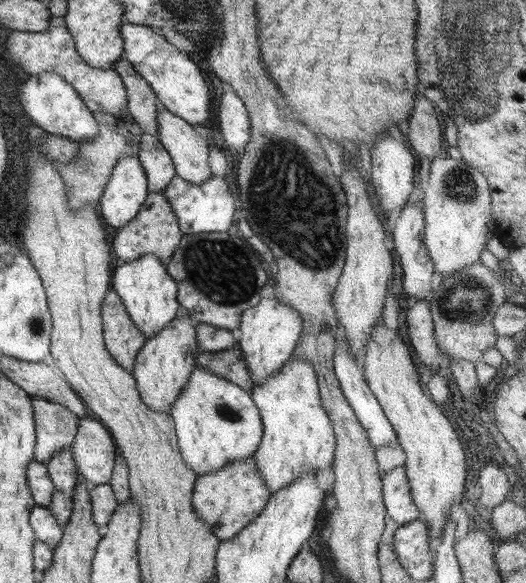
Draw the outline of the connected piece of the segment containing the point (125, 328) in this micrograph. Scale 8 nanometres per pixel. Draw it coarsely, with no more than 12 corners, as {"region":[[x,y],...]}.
{"region":[[112,288],[101,312],[106,350],[131,373],[147,338]]}

